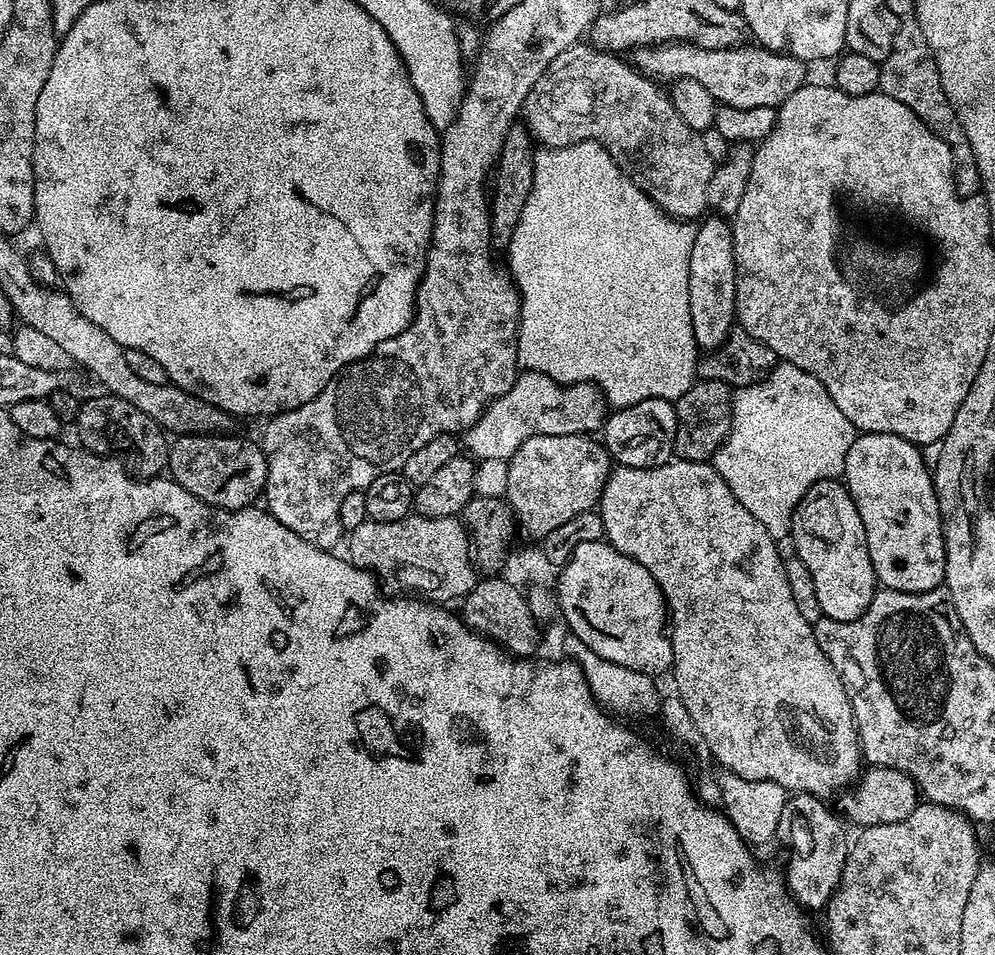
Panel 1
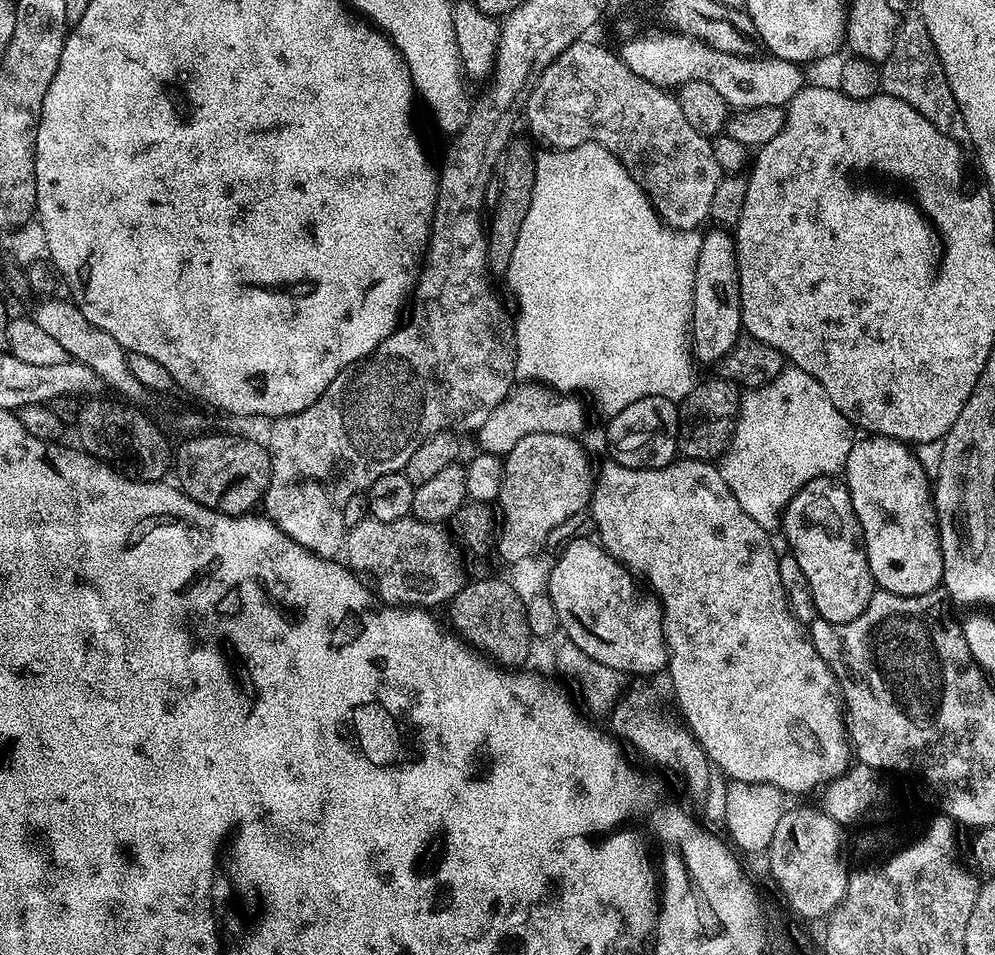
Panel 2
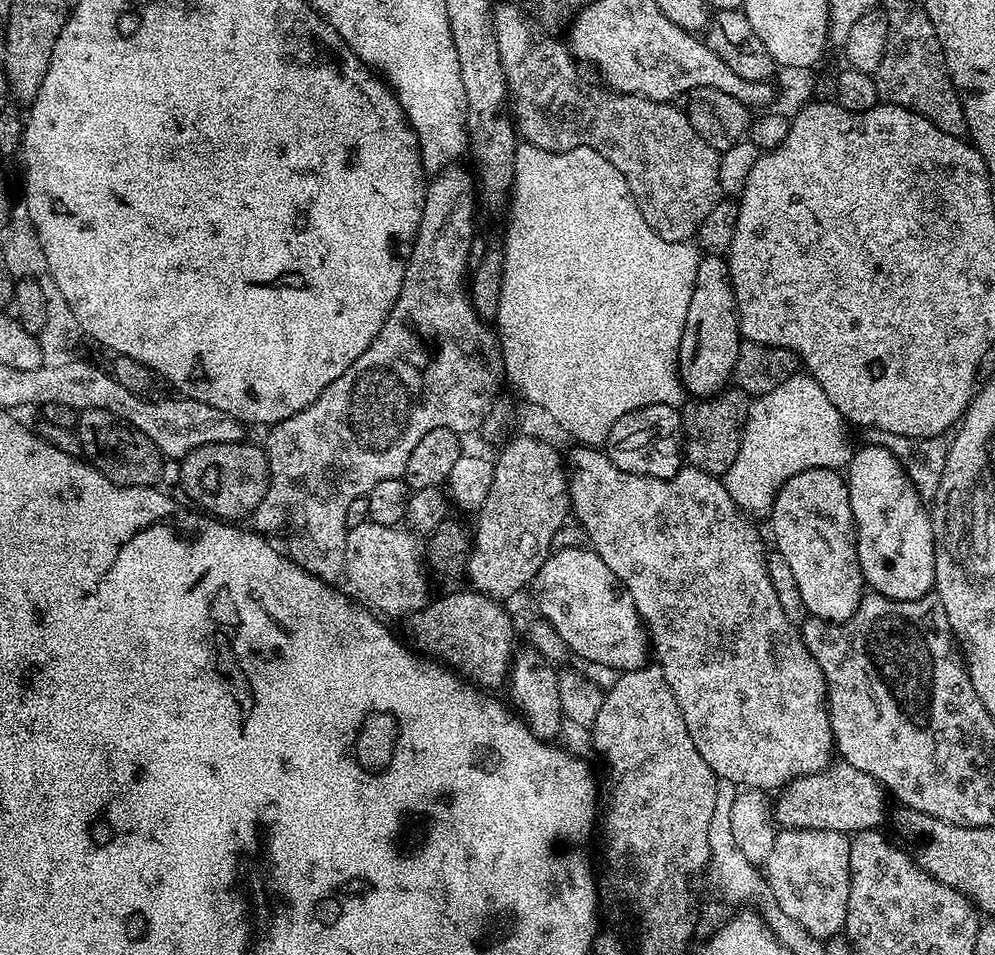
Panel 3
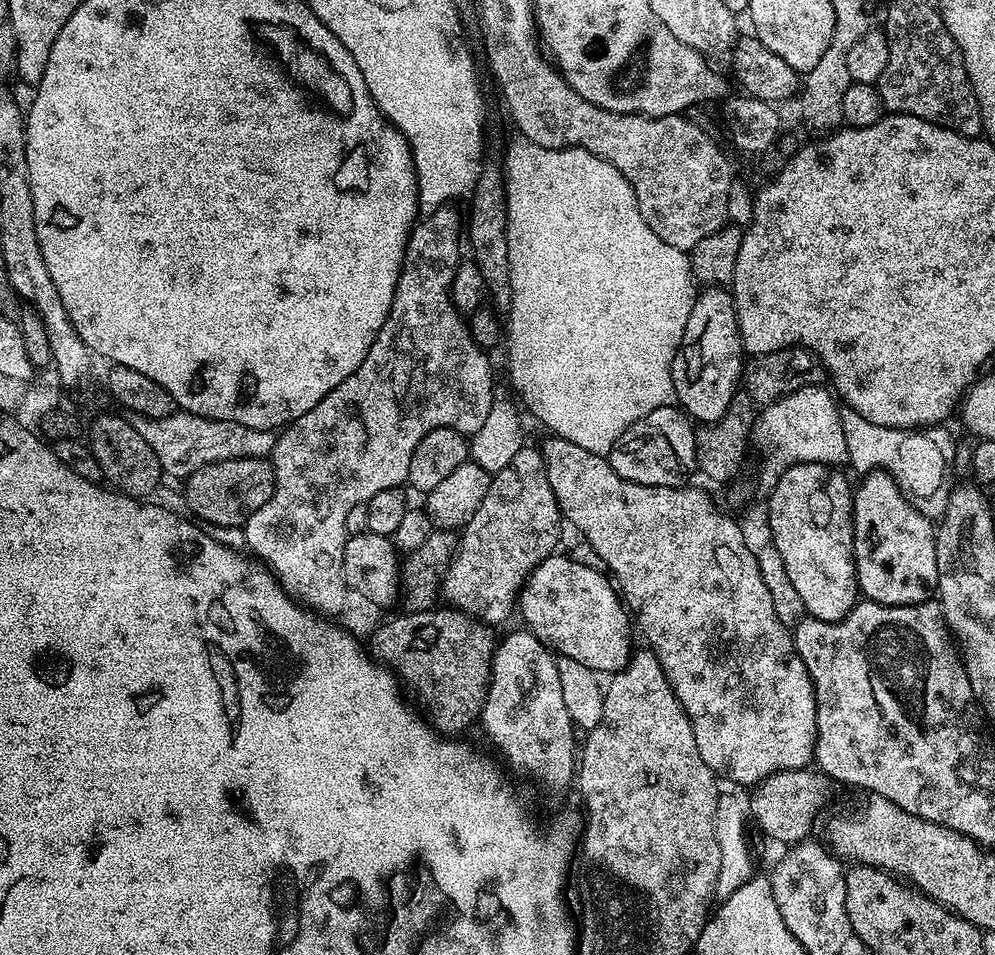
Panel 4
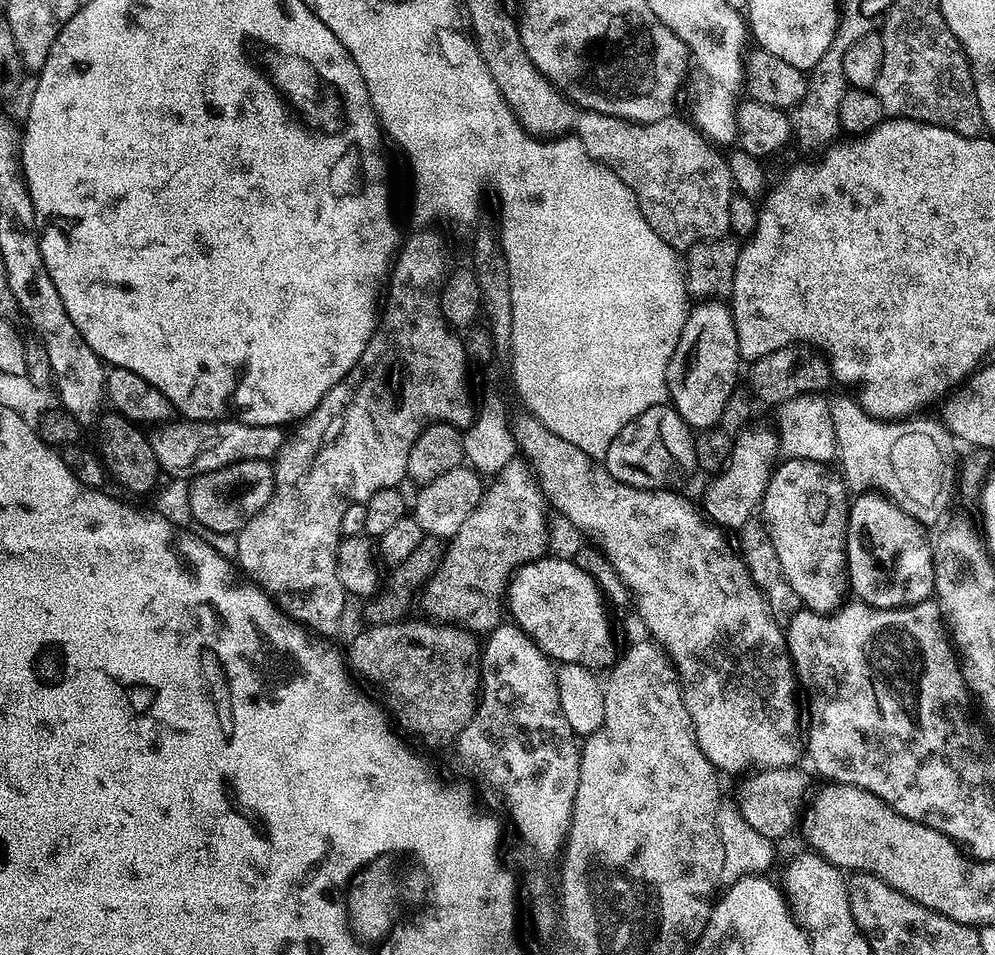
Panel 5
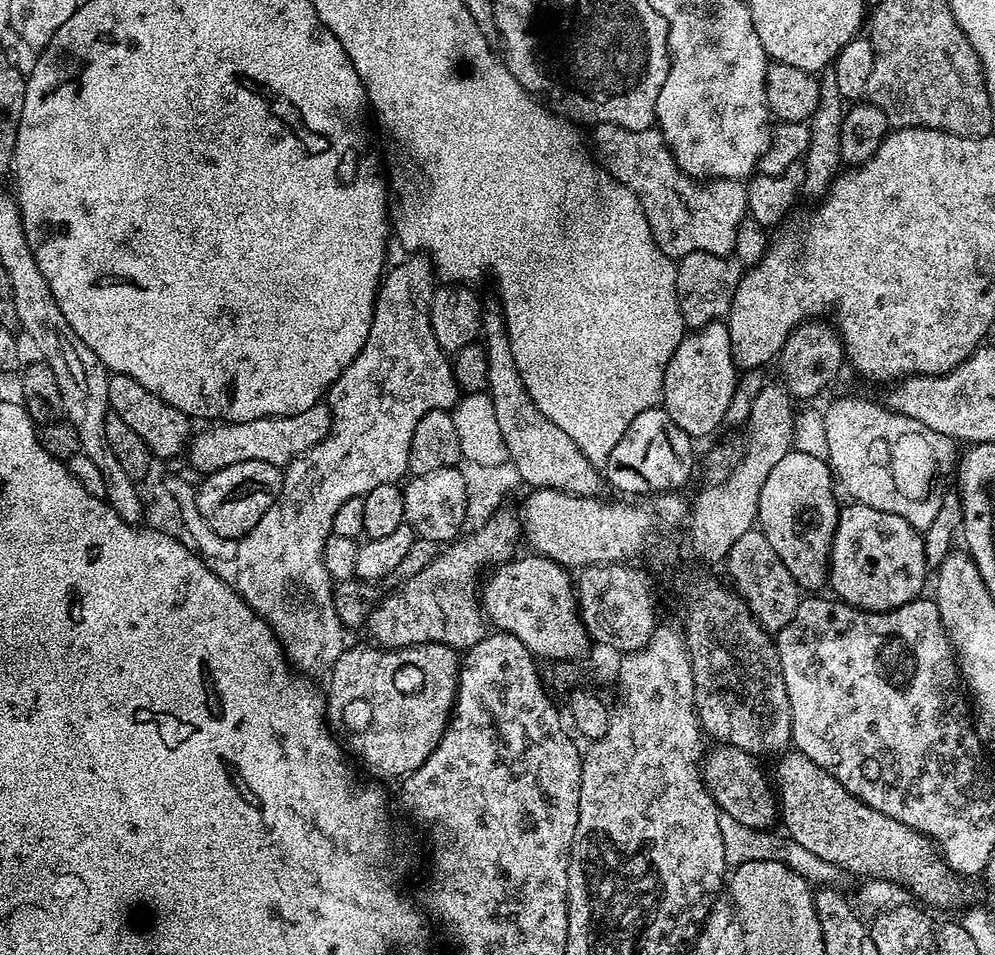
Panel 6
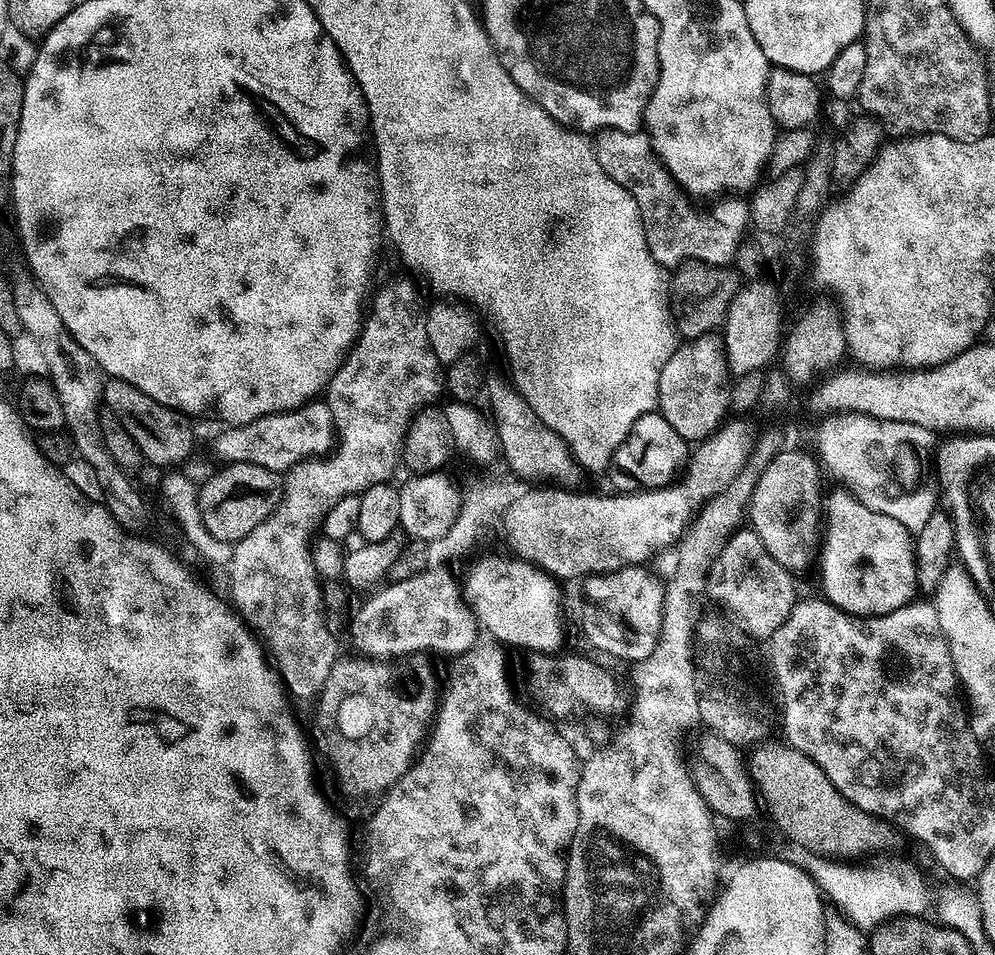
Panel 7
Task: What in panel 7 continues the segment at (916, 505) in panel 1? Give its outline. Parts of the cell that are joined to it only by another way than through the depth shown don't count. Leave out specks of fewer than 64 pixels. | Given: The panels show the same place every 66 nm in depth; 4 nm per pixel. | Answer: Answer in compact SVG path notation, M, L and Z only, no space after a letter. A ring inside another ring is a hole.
M837 487L826 496L826 523L822 528L822 547L818 552L820 584L824 587L823 599L829 600L849 616L885 616L909 603L915 597L912 595L917 595L913 533L908 532L906 526L902 526L902 522L897 522L895 518L878 514L861 504L858 497L853 496L847 487Z

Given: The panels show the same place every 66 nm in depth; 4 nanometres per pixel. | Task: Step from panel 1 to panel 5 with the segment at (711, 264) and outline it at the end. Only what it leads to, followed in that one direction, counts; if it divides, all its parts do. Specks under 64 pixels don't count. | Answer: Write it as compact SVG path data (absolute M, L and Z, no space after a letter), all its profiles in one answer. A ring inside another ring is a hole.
M718 300L700 302L689 311L682 338L668 363L668 400L676 413L693 430L713 428L730 402L730 394L742 376L738 334L734 330L732 309Z

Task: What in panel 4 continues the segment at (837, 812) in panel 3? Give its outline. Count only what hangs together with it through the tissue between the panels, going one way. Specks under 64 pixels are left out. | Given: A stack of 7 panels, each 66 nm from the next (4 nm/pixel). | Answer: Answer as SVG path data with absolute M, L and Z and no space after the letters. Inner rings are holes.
M811 767L795 768L776 772L767 776L751 789L750 816L772 840L783 846L801 843L813 835L812 823L820 816L820 811L828 804L828 795L834 787L833 781L819 770Z

